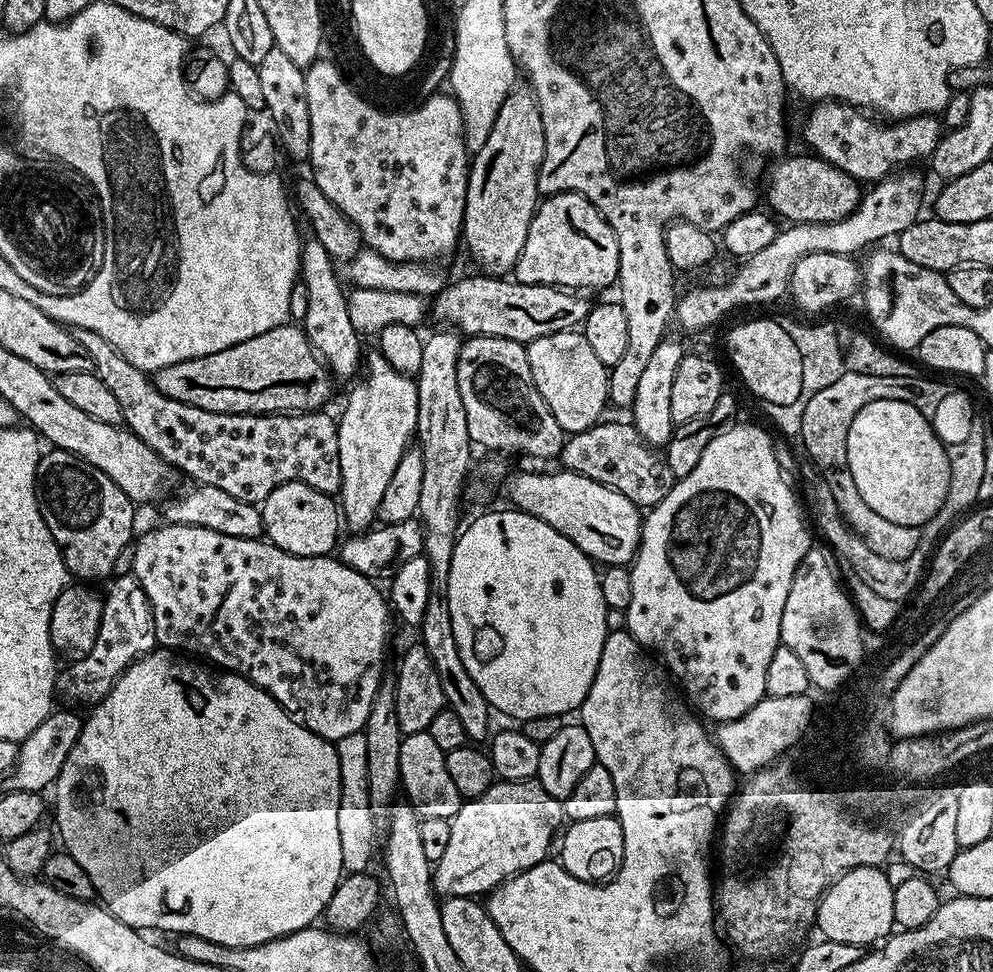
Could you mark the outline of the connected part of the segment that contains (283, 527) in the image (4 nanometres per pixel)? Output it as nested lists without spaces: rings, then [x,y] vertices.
[[[301,480],[286,482],[275,488],[264,499],[262,511],[263,535],[291,556],[327,556],[337,547],[342,532],[342,513],[337,501]]]

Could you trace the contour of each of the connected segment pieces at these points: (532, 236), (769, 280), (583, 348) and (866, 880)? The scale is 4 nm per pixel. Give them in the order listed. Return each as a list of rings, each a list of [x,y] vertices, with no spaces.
[[[560,192],[557,196],[543,197],[536,205],[536,213],[530,222],[530,234],[526,234],[526,246],[522,246],[522,254],[516,259],[516,267],[514,269],[514,279],[520,284],[553,284],[555,288],[565,290],[588,290],[584,288],[608,288],[617,283],[616,275],[618,274],[618,238],[614,238],[614,230],[610,230],[610,226],[606,222],[606,218],[602,218],[602,214],[598,214],[596,207],[586,198],[582,198],[582,194],[577,192]]]
[[[900,170],[891,176],[885,176],[884,179],[875,181],[871,185],[872,188],[863,193],[860,197],[860,205],[852,211],[848,217],[838,222],[830,222],[829,224],[792,224],[784,226],[777,231],[774,242],[770,242],[770,246],[763,247],[758,250],[758,254],[747,257],[743,261],[744,264],[725,284],[712,284],[709,288],[692,288],[688,293],[681,295],[676,301],[676,311],[674,313],[675,323],[681,324],[688,332],[700,332],[703,328],[708,328],[711,324],[716,324],[723,318],[727,312],[732,312],[735,308],[744,308],[747,304],[772,304],[775,300],[780,300],[789,295],[788,282],[792,268],[802,258],[806,258],[806,254],[838,254],[839,256],[855,257],[856,252],[863,253],[865,250],[871,249],[879,240],[888,240],[899,237],[902,230],[906,230],[906,226],[910,226],[914,221],[921,219],[922,212],[920,207],[924,204],[924,180],[918,173],[912,172],[916,170]]]
[[[576,330],[546,334],[542,338],[534,338],[526,347],[534,386],[538,386],[538,394],[542,394],[560,429],[566,434],[585,432],[587,428],[601,423],[604,404],[606,408],[609,403],[609,369],[598,362],[584,335]]]
[[[883,867],[855,868],[842,874],[842,878],[835,880],[824,891],[820,905],[816,907],[815,922],[815,927],[818,932],[820,928],[819,935],[823,939],[872,946],[883,941],[893,931],[896,923],[894,884],[893,881],[888,881],[884,871]]]

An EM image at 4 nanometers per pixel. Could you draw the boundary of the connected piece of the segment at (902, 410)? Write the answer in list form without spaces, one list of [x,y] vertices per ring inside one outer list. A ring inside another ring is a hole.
[[[879,400],[862,406],[854,422],[850,422],[850,434],[846,438],[844,449],[850,474],[854,474],[854,486],[858,486],[858,494],[862,494],[870,510],[907,528],[919,529],[927,525],[930,518],[934,518],[946,498],[946,490],[953,476],[952,466],[944,453],[944,444],[936,436],[928,417],[922,415],[915,406],[889,400]]]

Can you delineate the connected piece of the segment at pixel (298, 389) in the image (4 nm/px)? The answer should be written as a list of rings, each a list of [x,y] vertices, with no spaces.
[[[292,322],[280,324],[274,330],[266,330],[266,334],[246,338],[246,342],[238,342],[226,350],[218,350],[218,354],[206,354],[198,358],[190,358],[186,362],[174,362],[174,366],[157,370],[154,379],[156,388],[162,390],[166,398],[174,398],[183,404],[198,406],[202,410],[211,412],[255,416],[315,412],[323,409],[324,403],[332,396],[332,383],[334,383],[333,377],[316,349],[312,347],[303,327]]]

